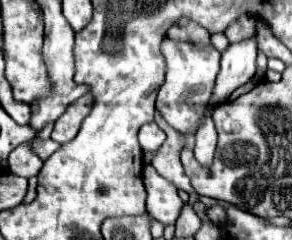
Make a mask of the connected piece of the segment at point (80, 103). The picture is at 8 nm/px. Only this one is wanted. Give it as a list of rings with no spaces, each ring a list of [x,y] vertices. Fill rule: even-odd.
[[[86,94],[86,96],[78,98],[74,104],[70,104],[68,110],[56,120],[56,126],[54,126],[54,132],[52,132],[52,140],[60,142],[60,144],[70,142],[78,134],[82,120],[90,114],[92,102],[94,102],[92,94]]]

